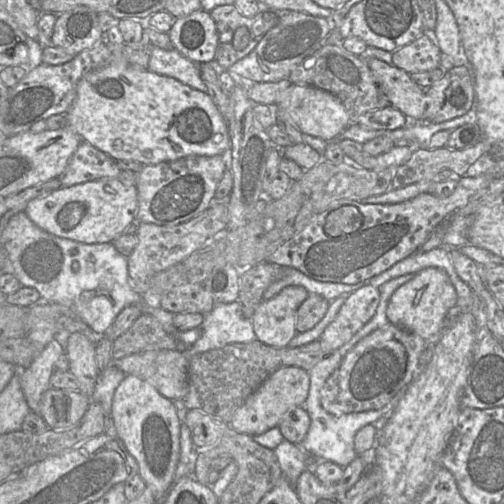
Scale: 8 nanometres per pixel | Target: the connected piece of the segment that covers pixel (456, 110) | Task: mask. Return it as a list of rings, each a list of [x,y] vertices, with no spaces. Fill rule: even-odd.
[[[454,66],[445,73],[441,79],[431,87],[423,88],[426,94],[425,119],[433,123],[444,122],[466,114],[475,101],[474,79],[468,66]]]

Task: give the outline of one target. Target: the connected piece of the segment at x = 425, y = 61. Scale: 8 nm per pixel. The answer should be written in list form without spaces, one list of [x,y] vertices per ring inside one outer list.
[[[428,34],[392,52],[392,64],[409,74],[439,68],[441,58],[440,48]]]

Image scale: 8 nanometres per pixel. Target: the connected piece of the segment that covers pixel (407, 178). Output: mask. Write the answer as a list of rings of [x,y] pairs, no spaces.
[[[485,139],[461,150],[453,150],[447,146],[433,149],[418,148],[398,167],[390,189],[403,188],[421,180],[434,181],[435,176],[444,169],[463,176],[475,161],[488,152],[489,143]]]

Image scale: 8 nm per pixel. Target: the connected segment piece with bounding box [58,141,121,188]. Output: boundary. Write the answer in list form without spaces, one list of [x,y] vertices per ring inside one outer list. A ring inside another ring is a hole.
[[[82,141],[58,179],[62,188],[67,188],[103,178],[118,178],[120,173],[115,159]]]

